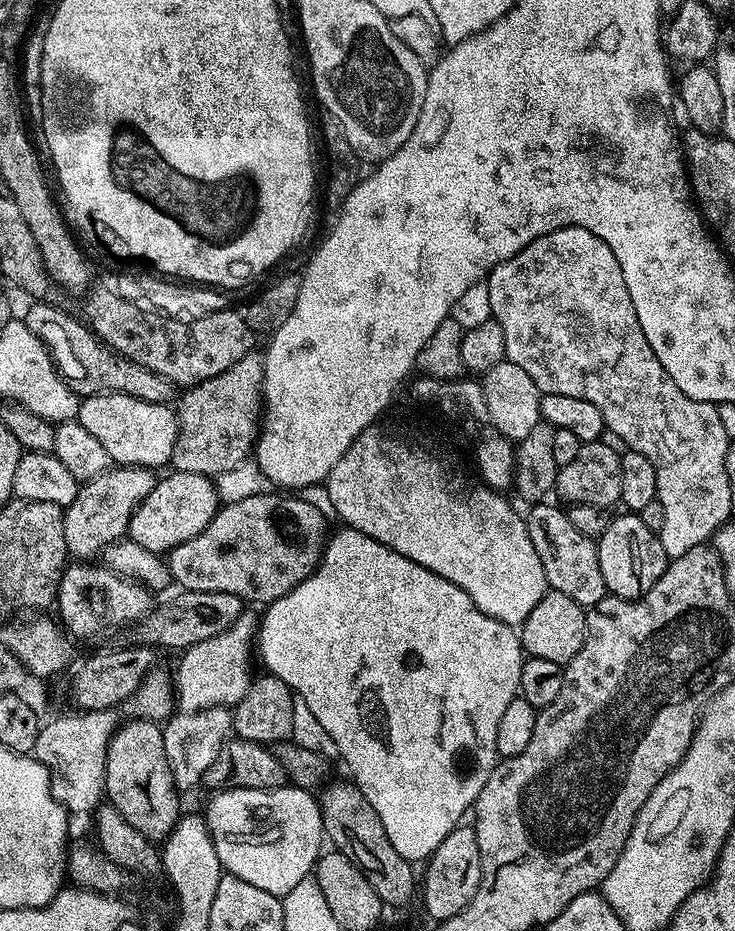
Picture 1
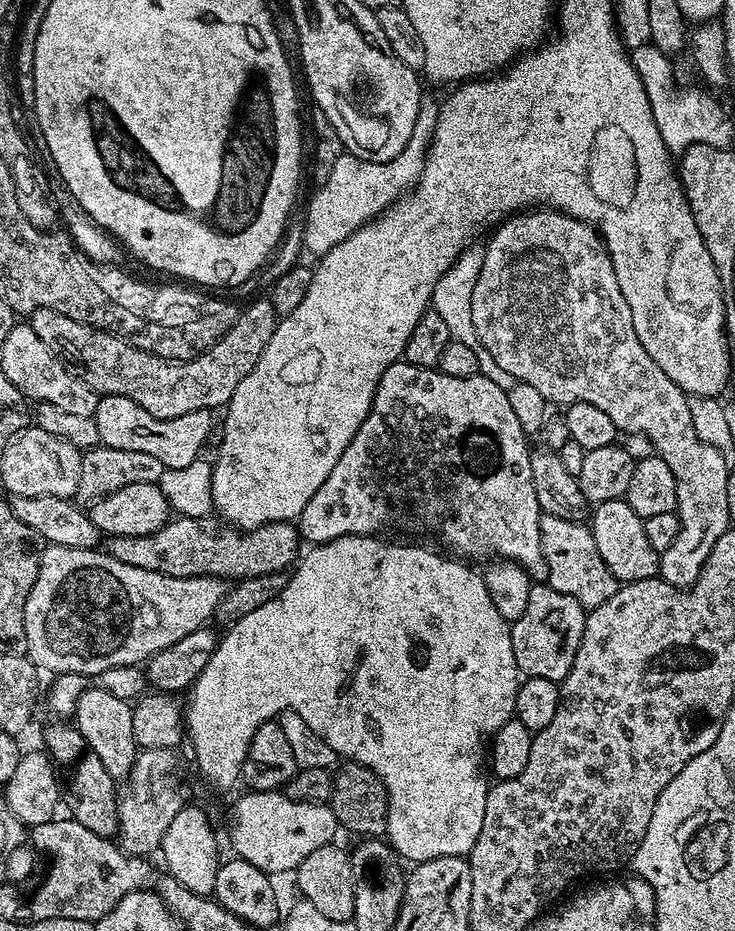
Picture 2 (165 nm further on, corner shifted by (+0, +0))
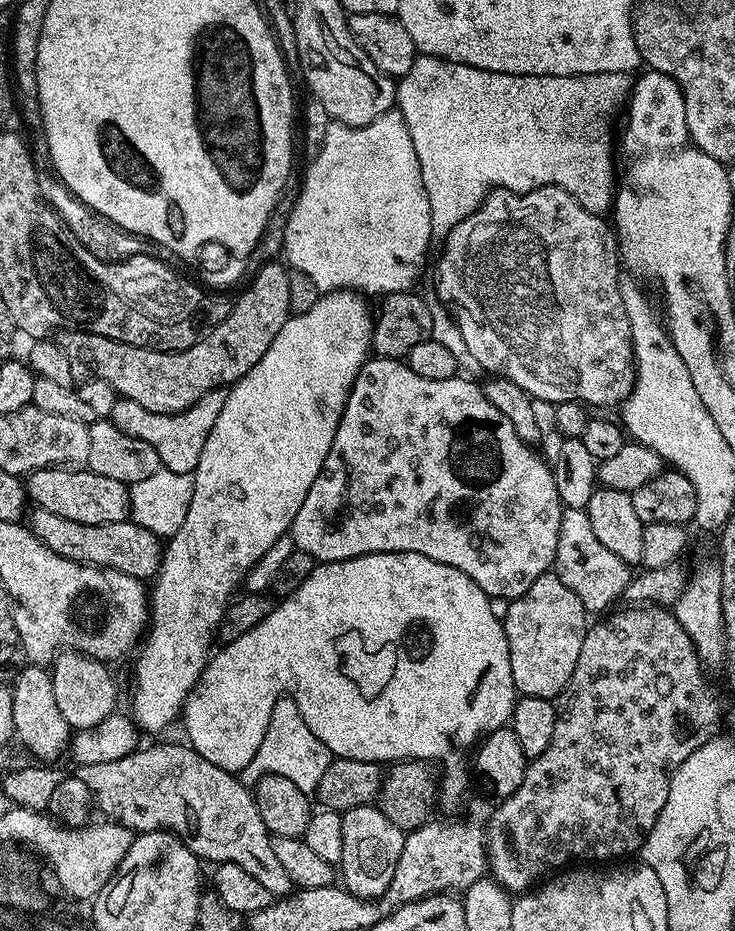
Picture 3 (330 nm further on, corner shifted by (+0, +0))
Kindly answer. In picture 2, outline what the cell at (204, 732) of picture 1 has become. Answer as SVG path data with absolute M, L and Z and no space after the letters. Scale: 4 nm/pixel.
M145 748L136 757L136 762L126 780L128 789L125 792L123 789L118 796L120 809L118 844L131 856L151 857L151 852L155 853L159 849L170 822L174 822L174 814L178 814L178 810L185 807L184 792L180 789L180 754L174 748Z

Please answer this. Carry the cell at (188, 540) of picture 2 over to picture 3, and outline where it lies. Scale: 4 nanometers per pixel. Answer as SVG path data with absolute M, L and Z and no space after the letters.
M36 508L30 527L32 533L54 554L70 558L74 562L92 564L95 568L118 570L145 582L151 581L160 571L160 560L164 557L165 545L161 537L138 526L131 518L122 522L110 522L90 526L90 522L74 522L74 518L62 518L62 514L50 514L50 510Z

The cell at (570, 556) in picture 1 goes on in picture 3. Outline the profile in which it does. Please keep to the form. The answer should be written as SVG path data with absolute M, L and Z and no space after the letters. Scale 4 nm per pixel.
M565 507L562 514L554 571L559 580L566 582L566 586L570 586L574 594L578 594L578 602L582 602L585 613L588 614L607 613L613 607L611 604L623 597L634 577L633 569L626 562L622 562L618 554L611 552L607 546L602 546L602 542L594 535L594 526L590 526L587 511L570 507Z

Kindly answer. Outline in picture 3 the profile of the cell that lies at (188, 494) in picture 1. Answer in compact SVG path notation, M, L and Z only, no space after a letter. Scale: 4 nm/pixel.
M43 468L28 473L23 486L27 499L36 508L50 510L50 514L62 514L62 518L74 518L74 522L90 522L90 526L98 526L122 522L130 516L129 485L115 478L105 478L103 474L70 468Z

